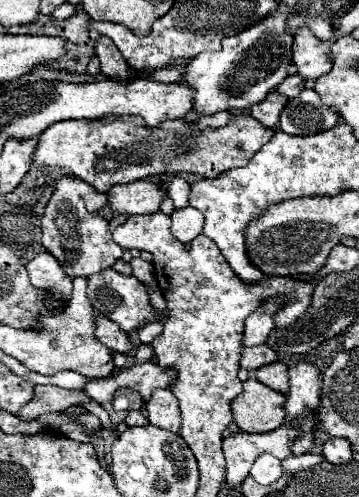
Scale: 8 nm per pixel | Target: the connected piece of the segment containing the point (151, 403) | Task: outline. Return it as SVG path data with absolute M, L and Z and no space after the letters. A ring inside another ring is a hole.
M160 388L152 392L152 398L146 402L146 412L150 418L150 424L156 424L158 428L178 432L182 418L180 418L180 408L176 396L168 388Z

